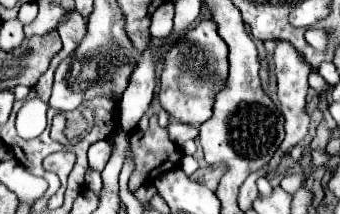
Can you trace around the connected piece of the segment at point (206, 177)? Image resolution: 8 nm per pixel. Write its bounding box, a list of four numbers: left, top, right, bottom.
[191,166,225,190]

